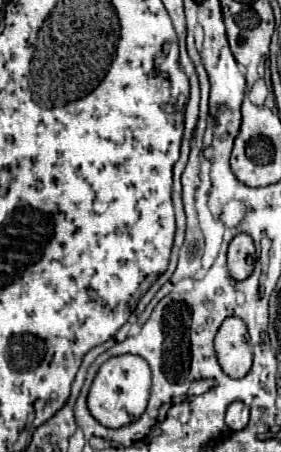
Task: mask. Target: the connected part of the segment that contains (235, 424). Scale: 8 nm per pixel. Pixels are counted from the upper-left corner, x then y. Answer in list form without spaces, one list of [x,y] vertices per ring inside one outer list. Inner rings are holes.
[[[233,402],[227,408],[227,416],[225,416],[225,424],[231,430],[243,430],[249,422],[249,408],[243,402]]]

